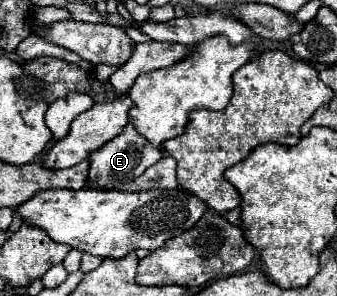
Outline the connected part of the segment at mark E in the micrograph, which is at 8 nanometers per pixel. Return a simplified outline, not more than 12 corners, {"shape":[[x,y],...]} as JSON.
{"shape":[[128,123],[90,153],[88,185],[140,177],[162,151]]}

